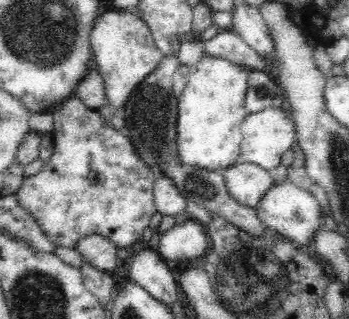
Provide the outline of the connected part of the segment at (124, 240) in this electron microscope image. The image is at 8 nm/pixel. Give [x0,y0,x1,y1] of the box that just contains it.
[16,97,157,248]

